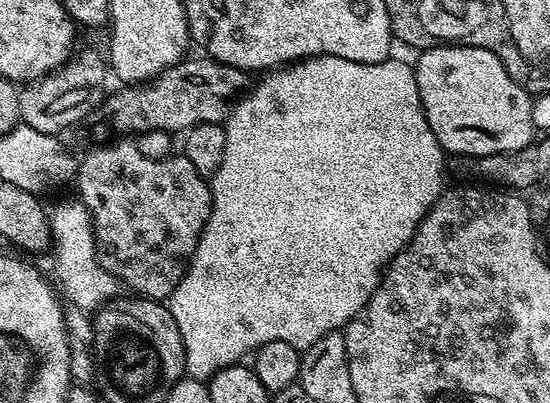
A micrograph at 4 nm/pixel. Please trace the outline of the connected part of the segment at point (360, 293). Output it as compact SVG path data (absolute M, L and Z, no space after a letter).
M320 54L317 58L300 60L264 73L260 77L263 79L255 87L252 85L232 105L223 126L225 156L209 182L211 211L207 223L203 225L197 248L191 253L183 279L169 299L171 315L181 332L183 360L190 377L210 380L221 368L242 363L243 354L254 355L259 347L270 342L293 344L302 352L321 340L321 336L342 331L365 308L379 287L379 279L383 277L387 265L407 245L423 217L431 210L431 205L443 193L445 151L439 145L437 136L433 136L433 128L429 128L412 63L395 61L361 64Z

